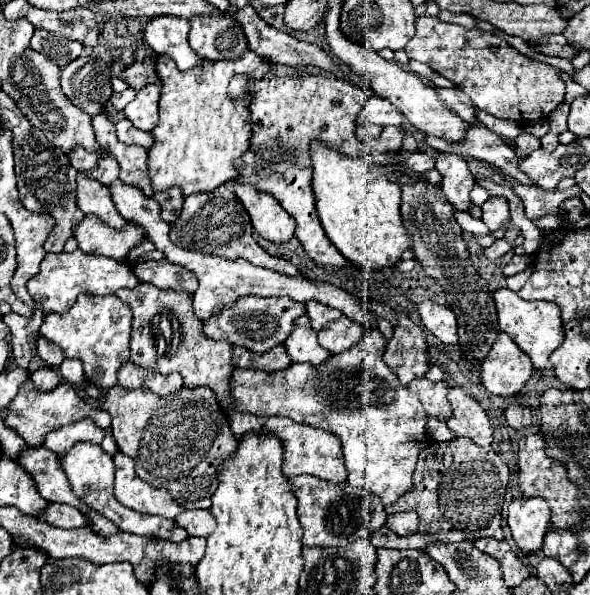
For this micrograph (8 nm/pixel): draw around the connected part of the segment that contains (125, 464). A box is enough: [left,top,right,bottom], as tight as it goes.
[113,452,183,518]

